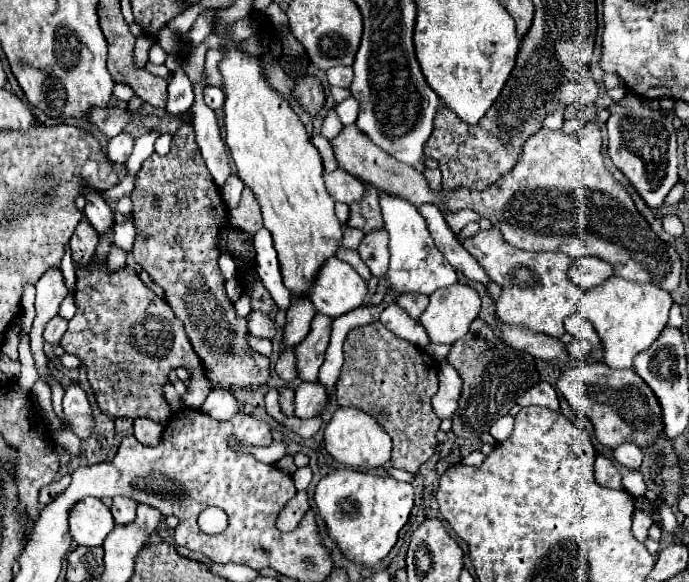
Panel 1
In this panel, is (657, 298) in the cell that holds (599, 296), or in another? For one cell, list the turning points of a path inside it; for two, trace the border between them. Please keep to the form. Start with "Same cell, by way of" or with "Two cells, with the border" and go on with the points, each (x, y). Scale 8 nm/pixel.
Same cell, by way of (639, 312)

